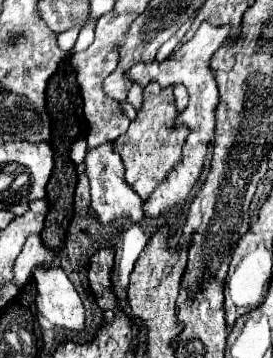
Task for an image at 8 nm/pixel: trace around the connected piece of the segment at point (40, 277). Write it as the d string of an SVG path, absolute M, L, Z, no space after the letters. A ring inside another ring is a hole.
M40 265L36 279L36 307L52 325L68 331L82 331L86 327L86 313L78 291L60 267Z

